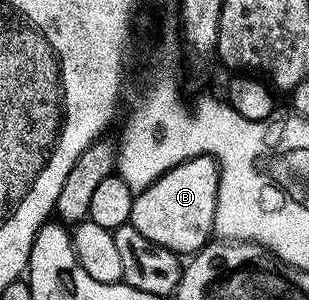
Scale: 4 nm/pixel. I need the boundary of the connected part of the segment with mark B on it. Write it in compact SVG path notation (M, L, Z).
M201 156L164 174L148 190L134 197L130 223L148 242L164 246L183 258L193 257L211 243L218 213L222 170L211 156Z

